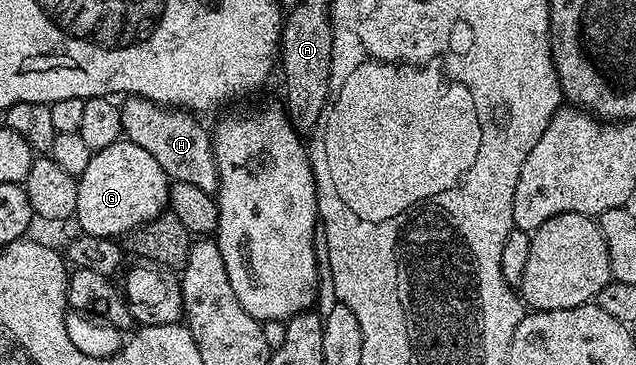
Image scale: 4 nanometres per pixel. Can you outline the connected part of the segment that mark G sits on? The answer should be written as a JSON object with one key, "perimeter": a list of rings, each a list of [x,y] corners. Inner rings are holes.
{"perimeter":[[[121,140],[110,144],[110,148],[95,151],[90,164],[86,164],[86,172],[82,172],[78,179],[78,204],[75,216],[81,231],[90,237],[115,240],[121,236],[127,236],[132,230],[136,230],[142,224],[165,213],[169,185],[170,180],[166,176],[166,172],[162,172],[162,164],[158,164],[158,160],[154,160],[154,156],[150,156],[150,152],[138,148],[138,144]]]}

